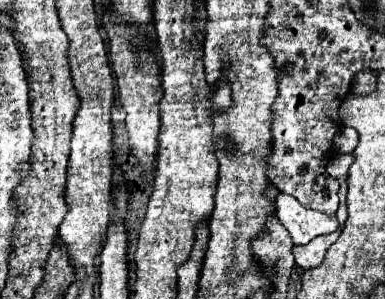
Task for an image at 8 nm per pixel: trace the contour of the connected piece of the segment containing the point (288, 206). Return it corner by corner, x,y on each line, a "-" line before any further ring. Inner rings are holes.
279,193
277,197
277,217
289,231
295,245
305,245
319,235
339,229
335,215
311,211
299,205
297,199
293,199
287,193

